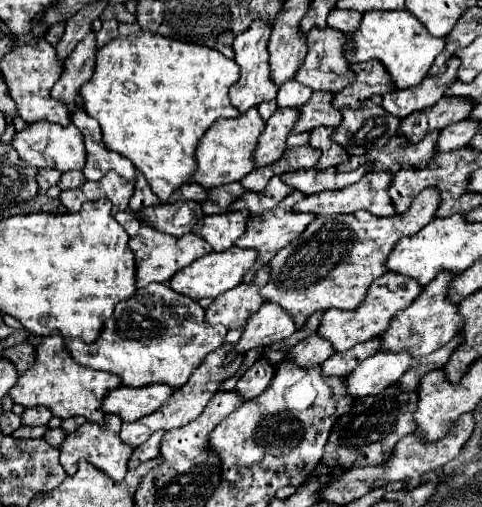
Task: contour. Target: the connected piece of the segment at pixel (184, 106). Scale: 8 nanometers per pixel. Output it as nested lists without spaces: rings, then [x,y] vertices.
[[[148,31],[132,33],[128,37],[116,37],[106,43],[96,57],[96,71],[84,89],[84,107],[90,117],[100,123],[102,141],[110,151],[130,159],[138,171],[144,173],[152,191],[162,203],[168,203],[170,195],[190,181],[196,171],[196,147],[200,137],[210,129],[218,117],[240,117],[242,113],[232,107],[228,91],[240,79],[240,67],[236,61],[222,57],[222,53],[194,45],[166,39],[162,35],[148,35]]]

